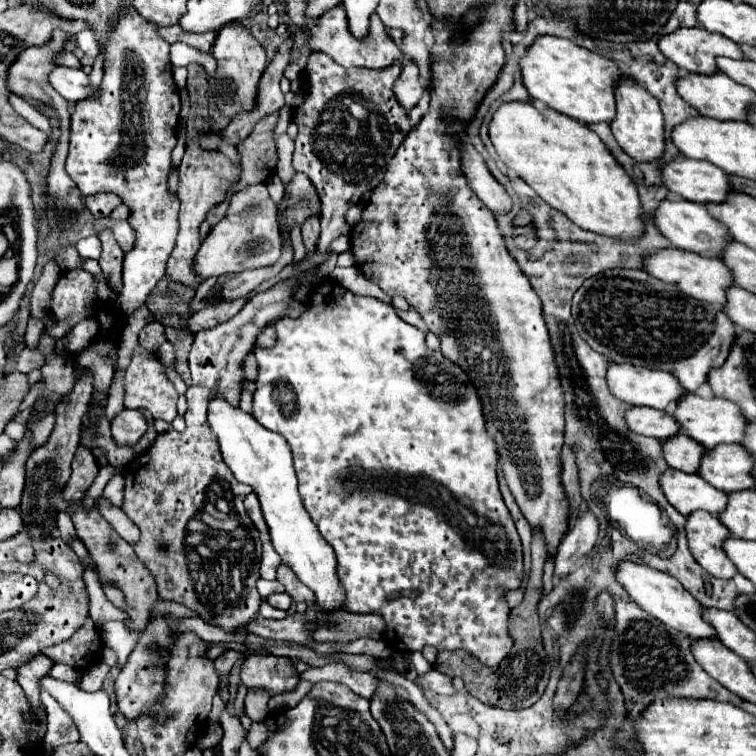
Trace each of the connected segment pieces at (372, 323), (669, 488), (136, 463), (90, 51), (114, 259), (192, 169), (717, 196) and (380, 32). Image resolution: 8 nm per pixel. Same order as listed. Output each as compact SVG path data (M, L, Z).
M323 282L311 294L309 310L299 318L281 318L275 324L277 342L273 348L255 348L253 354L259 362L257 390L253 396L255 420L273 432L285 436L293 452L295 472L299 478L299 492L311 520L319 528L321 536L331 544L339 562L339 580L347 592L347 610L355 614L379 612L387 622L385 640L395 652L421 650L435 646L437 650L465 650L471 652L481 664L497 666L511 650L513 638L509 634L511 608L505 602L509 590L517 590L523 580L523 552L521 540L515 530L513 518L501 498L497 484L499 454L495 442L485 430L483 406L471 378L459 370L457 364L447 360L441 352L433 352L425 346L425 332L403 322L391 304L383 304L375 298L357 296L343 286Z
M669 468L661 476L661 488L669 504L677 508L683 516L689 516L697 510L705 510L717 516L719 510L727 506L727 494L713 488L699 474L685 474Z
M313 276L301 284L281 282L265 292L257 292L237 316L194 334L189 352L192 384L185 394L189 402L185 432L171 430L159 434L147 452L135 456L123 468L123 512L141 530L141 538L133 548L155 576L159 598L201 612L205 622L227 632L247 624L259 612L261 596L255 582L259 580L261 540L243 508L243 498L253 490L237 482L231 470L227 470L207 422L207 402L219 394L227 400L233 398L231 404L239 406L241 382L245 380L239 374L245 356L255 348L257 332L287 308L297 288L311 282Z
M91 30L81 32L81 34L77 36L77 44L79 44L79 48L81 48L87 56L91 56L91 58L95 58L95 56L99 54L99 42L97 42L97 38L95 38L95 34L93 34Z
M101 230L99 240L103 242L103 254L101 254L101 268L105 274L111 276L111 284L117 288L117 292L121 292L123 284L121 284L121 258L123 258L123 250L119 248L119 244L115 242L115 236L111 234L111 230Z
M195 138L193 142L187 144L183 164L179 168L179 188L177 188L177 198L181 202L181 208L179 208L179 234L177 234L177 242L175 242L175 248L173 248L173 252L167 260L167 270L165 270L165 276L169 276L173 282L185 284L193 290L197 290L199 282L203 282L197 276L197 272L193 270L193 260L195 260L195 254L201 246L199 226L207 218L207 212L211 208L225 202L227 192L239 180L239 166L233 166L229 162L229 158L223 156L221 152L207 152L207 150L199 148L197 142L199 142L199 138Z
M685 156L663 168L663 182L673 194L697 204L727 202L735 192L729 174L711 162L691 160Z
M337 6L337 8L329 10L321 18L313 20L313 26L301 28L301 30L307 32L309 46L313 50L321 50L321 52L329 54L337 64L341 64L345 68L359 66L359 68L375 68L375 70L381 70L381 68L387 68L391 64L401 64L403 62L403 52L391 40L391 36L387 34L387 30L385 30L385 26L383 26L383 22L379 20L377 14L371 16L371 34L367 38L363 38L363 40L351 38L349 28L347 28L347 16L345 16L343 6Z

